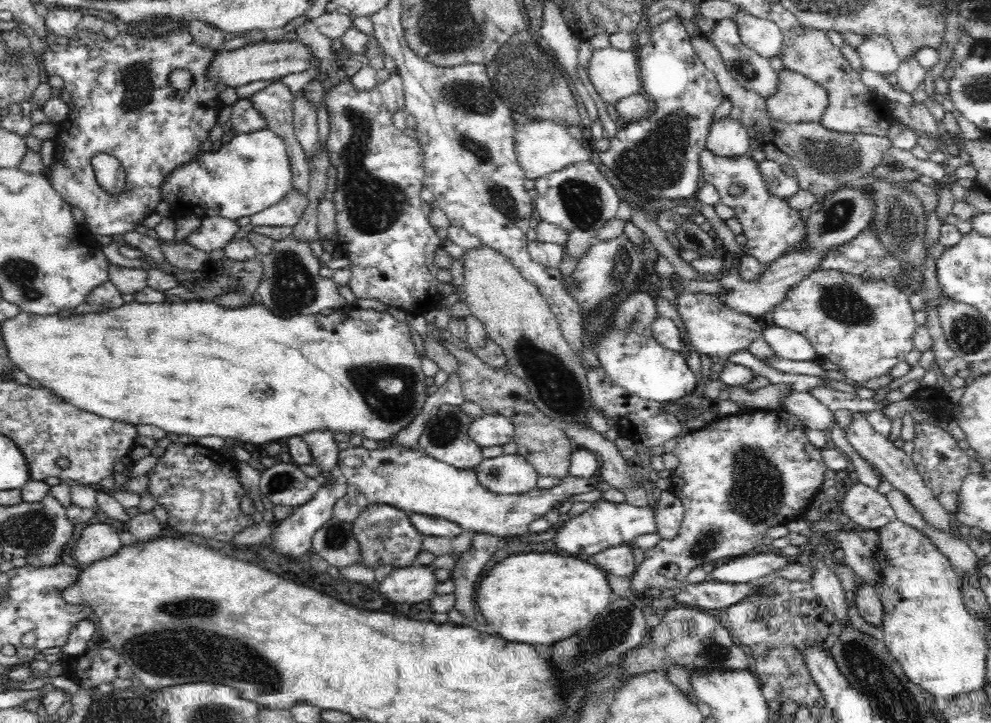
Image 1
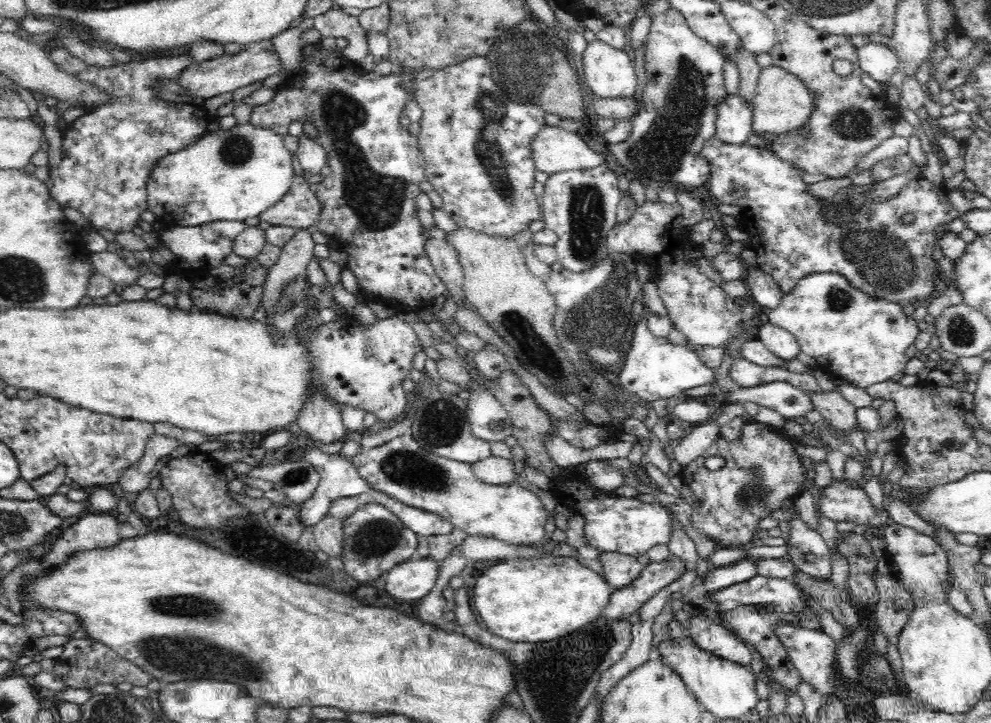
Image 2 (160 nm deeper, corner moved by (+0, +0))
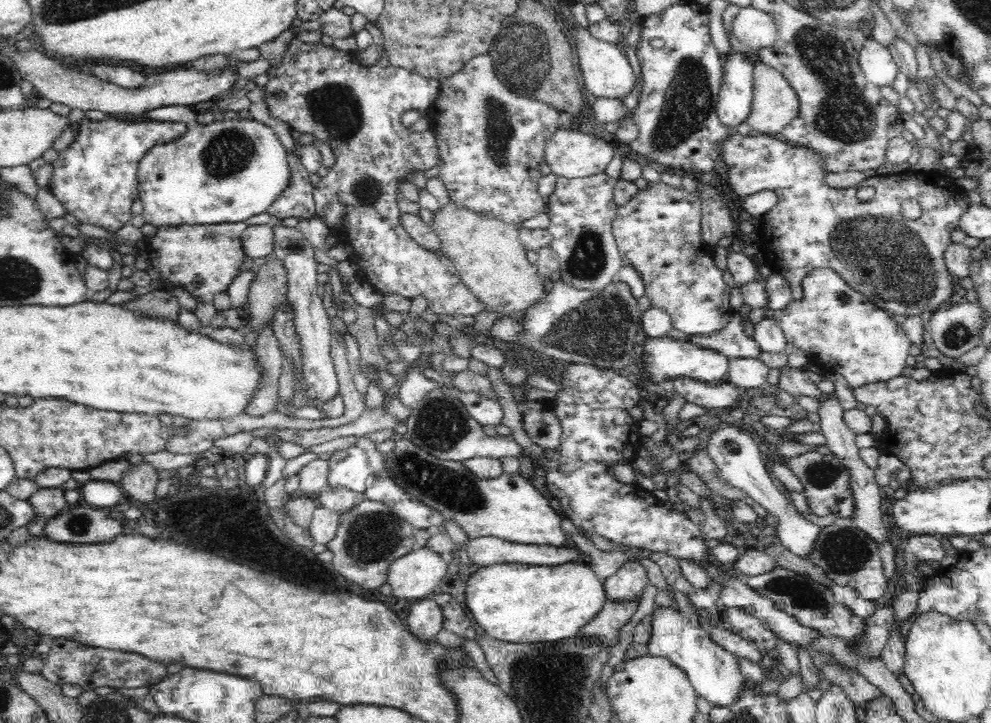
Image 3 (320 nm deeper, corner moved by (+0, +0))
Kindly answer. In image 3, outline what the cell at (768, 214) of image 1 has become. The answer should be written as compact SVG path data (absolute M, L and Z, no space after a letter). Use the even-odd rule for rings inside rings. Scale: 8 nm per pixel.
M739 132L724 138L722 142L718 142L718 155L722 156L724 164L728 166L728 184L732 188L732 192L736 192L738 196L750 196L756 194L761 190L772 190L772 192L778 195L778 202L776 206L771 208L766 214L760 217L761 227L755 231L756 240L761 248L760 252L765 255L768 265L774 270L774 272L781 273L783 278L790 284L792 295L794 300L798 301L803 298L803 281L808 274L814 269L827 268L836 271L850 287L854 288L857 292L865 294L866 298L870 300L877 308L884 310L886 313L893 315L902 315L907 318L914 317L923 314L925 311L934 313L936 308L940 308L942 305L946 305L954 296L954 278L948 271L946 261L944 258L944 252L946 247L952 242L951 234L954 230L958 229L958 223L963 212L969 207L971 202L968 202L969 197L967 191L964 188L957 186L954 180L942 173L936 171L936 169L930 169L927 171L910 171L910 168L900 173L891 173L890 175L876 175L875 177L868 177L862 182L859 182L855 187L848 188L832 188L824 181L826 173L822 172L822 161L819 160L818 153L814 153L814 149L806 149L800 146L792 146L786 144L782 140L782 137L773 135L767 135L762 133L752 133L749 135L741 135ZM862 186L872 186L875 188L875 195L868 201L862 201L856 196L859 188ZM904 200L918 200L921 208L921 216L916 220L906 219L900 213L900 208Z

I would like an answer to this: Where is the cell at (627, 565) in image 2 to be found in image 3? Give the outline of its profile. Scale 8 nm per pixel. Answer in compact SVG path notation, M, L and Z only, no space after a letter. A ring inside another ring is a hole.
M638 561L626 562L604 580L605 593L610 602L638 600L647 584L646 569Z

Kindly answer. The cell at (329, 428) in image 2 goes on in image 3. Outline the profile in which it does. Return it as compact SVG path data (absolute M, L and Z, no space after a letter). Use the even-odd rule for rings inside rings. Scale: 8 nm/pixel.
M273 220L274 248L272 256L279 258L286 268L288 280L288 307L292 308L294 327L301 337L302 384L304 395L317 402L330 402L339 392L339 380L335 373L331 350L331 322L324 309L322 297L317 292L318 263L314 259L314 247L296 227L284 226Z

